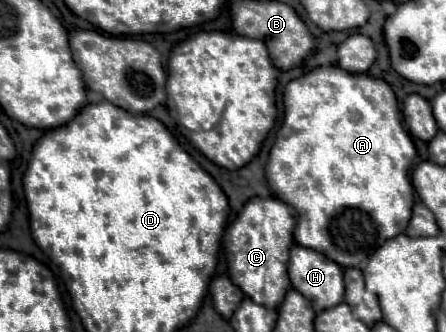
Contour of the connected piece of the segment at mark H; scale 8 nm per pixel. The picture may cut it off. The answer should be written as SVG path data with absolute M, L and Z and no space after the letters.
M294 244L290 248L288 276L292 286L312 302L316 312L332 308L344 298L342 268L316 250Z

